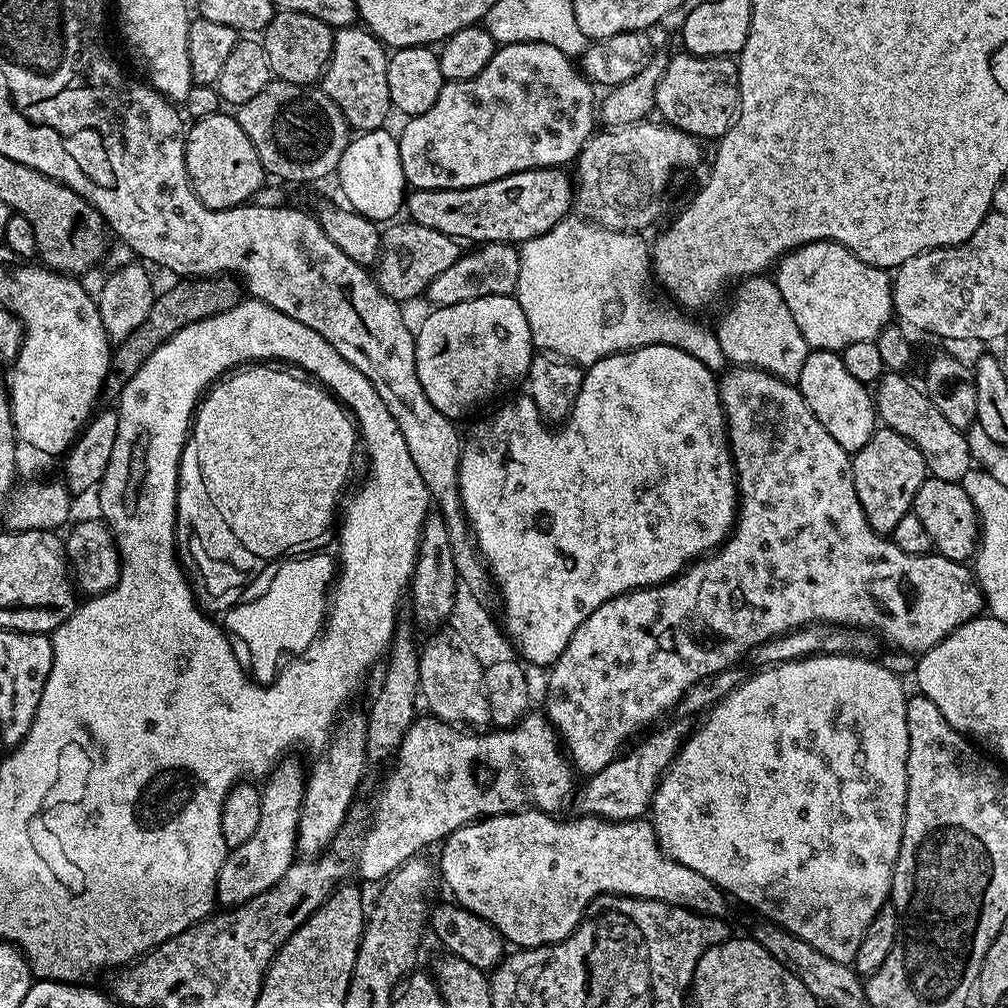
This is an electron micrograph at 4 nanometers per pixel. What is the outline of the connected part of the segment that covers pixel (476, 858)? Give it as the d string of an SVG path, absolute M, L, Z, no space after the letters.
M539 810L485 816L454 830L439 849L438 872L452 891L451 899L494 925L509 945L517 949L537 948L565 940L580 924L588 903L602 895L657 900L699 912L702 916L727 917L725 893L710 882L710 878L702 878L698 870L690 870L690 866L671 860L660 849L656 831L647 819L601 820L598 816L582 815L577 815L576 820L556 819L560 818Z

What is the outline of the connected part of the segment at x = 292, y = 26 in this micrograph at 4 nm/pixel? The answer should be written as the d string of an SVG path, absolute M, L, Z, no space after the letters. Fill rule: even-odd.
M277 11L262 33L273 77L301 86L315 85L323 77L328 59L332 57L333 35L334 29L330 25L310 14Z

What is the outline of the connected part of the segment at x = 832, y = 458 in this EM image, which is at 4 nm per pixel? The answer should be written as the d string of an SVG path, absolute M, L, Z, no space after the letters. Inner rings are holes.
M732 366L719 377L720 401L724 407L724 419L728 422L728 443L732 446L732 463L736 465L736 483L738 485L738 511L736 523L719 549L691 563L679 576L658 584L655 588L636 588L633 592L624 592L607 600L570 638L566 650L556 663L551 665L548 676L548 693L544 696L544 708L548 721L555 727L566 755L574 765L577 773L591 774L602 770L615 760L625 747L624 743L635 732L643 733L651 720L656 720L667 708L672 708L699 680L707 676L716 676L727 668L743 661L753 648L758 647L775 636L784 636L787 632L804 627L805 624L843 624L846 628L867 630L877 637L889 640L896 648L904 652L923 654L931 650L938 642L942 642L954 630L958 630L966 622L976 619L985 611L984 593L980 591L980 583L976 581L976 573L967 563L951 560L939 554L927 556L911 556L906 550L898 550L898 546L887 535L875 532L866 522L866 514L858 502L858 494L854 490L852 477L852 456L818 422L818 418L810 410L806 398L795 383L776 377L762 369L743 366Z

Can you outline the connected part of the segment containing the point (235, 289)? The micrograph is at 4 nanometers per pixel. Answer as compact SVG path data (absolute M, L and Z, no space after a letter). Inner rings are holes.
M228 274L184 278L166 294L156 296L150 306L150 314L146 314L146 319L138 326L138 330L134 330L129 337L119 341L113 347L110 366L104 379L103 395L118 398L122 394L126 382L130 382L130 378L134 378L134 374L138 374L138 370L142 370L142 362L146 362L146 358L150 358L150 354L154 354L154 350L158 350L158 346L162 346L170 338L174 338L174 334L178 330L238 306L241 299L241 281Z

